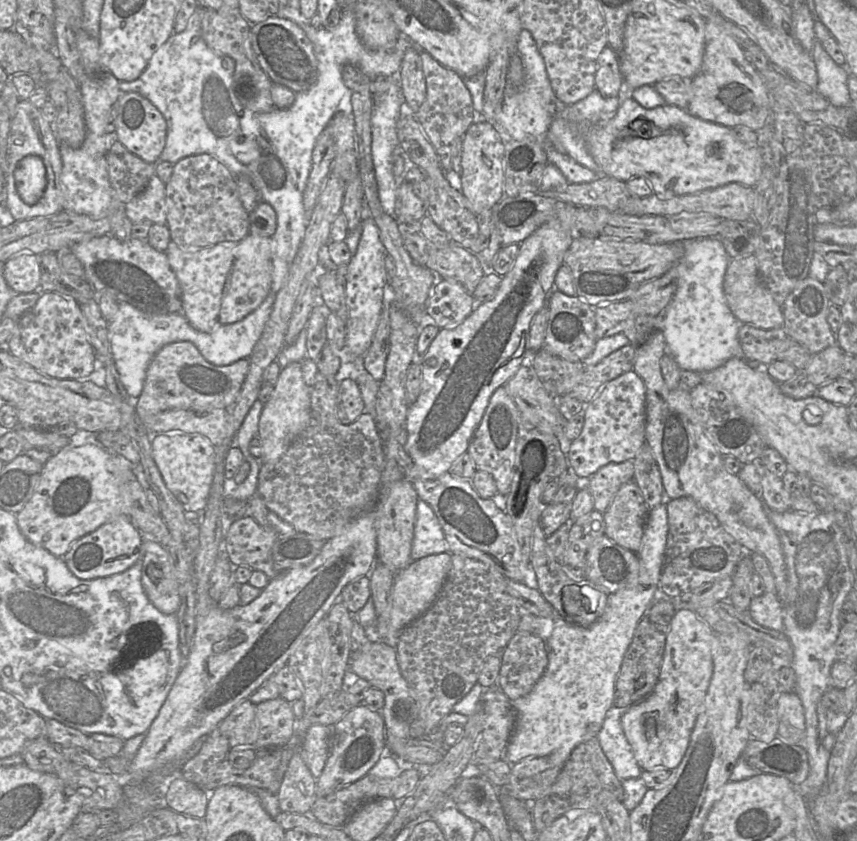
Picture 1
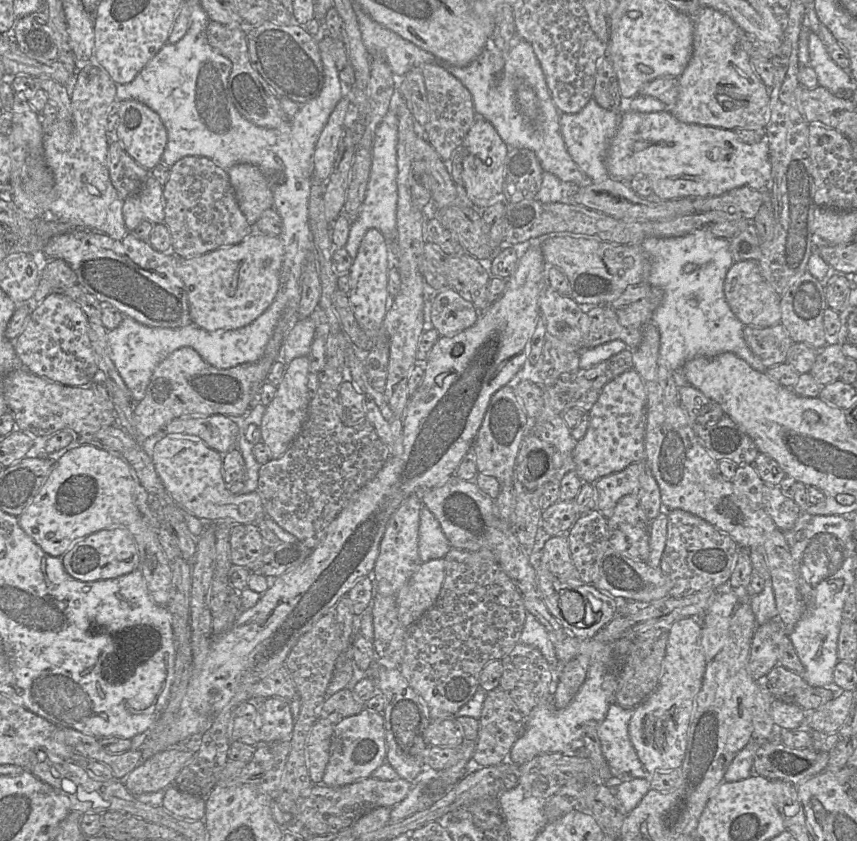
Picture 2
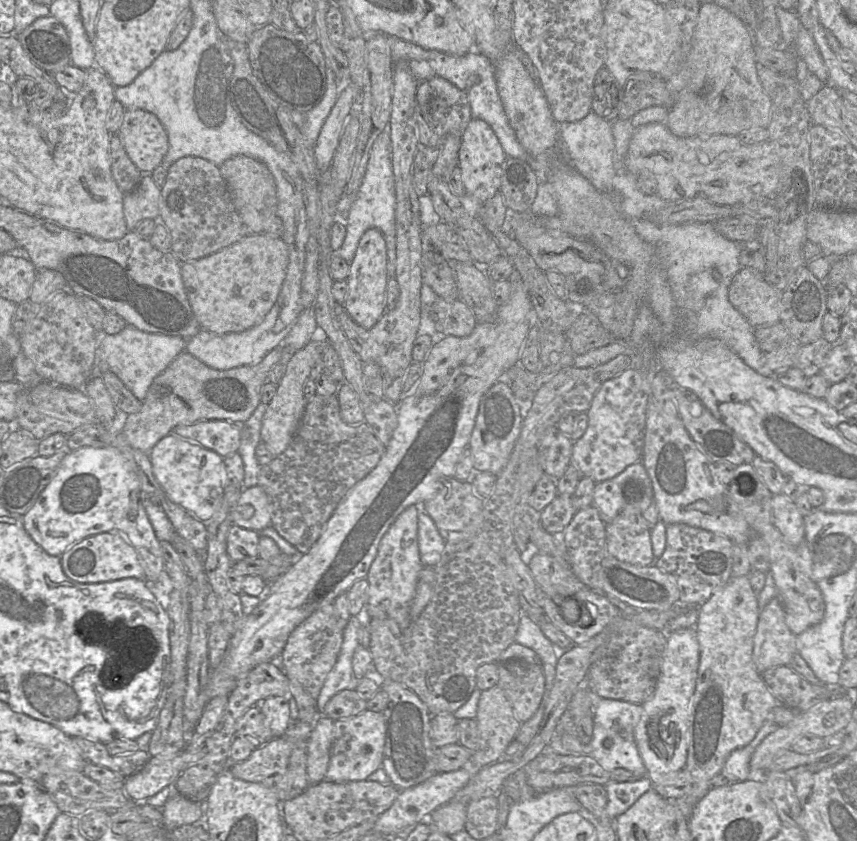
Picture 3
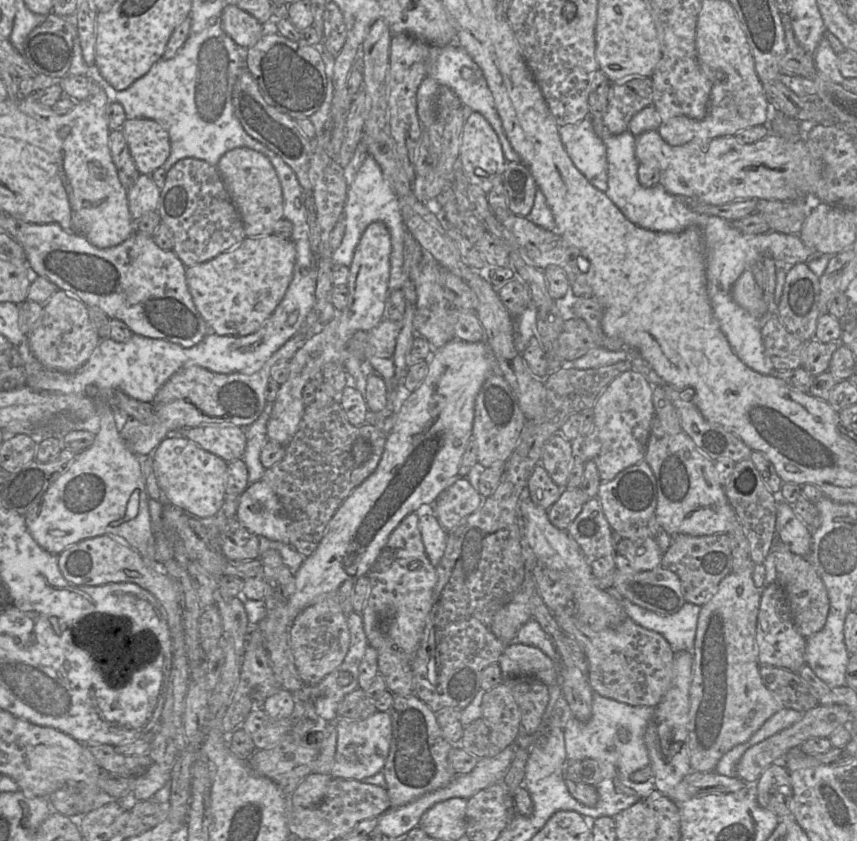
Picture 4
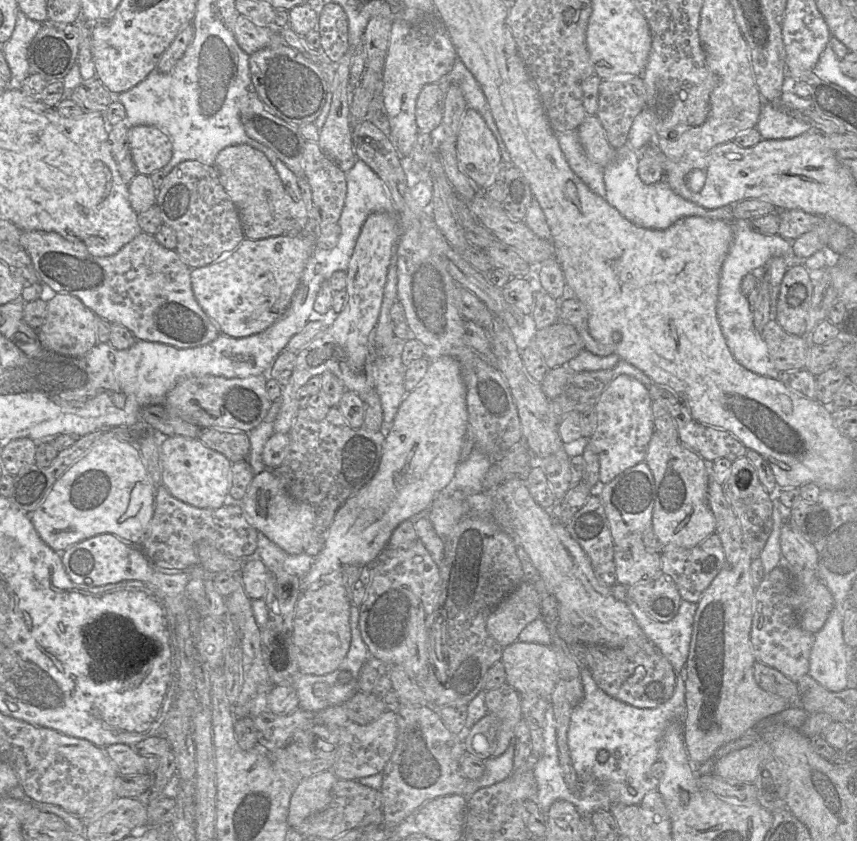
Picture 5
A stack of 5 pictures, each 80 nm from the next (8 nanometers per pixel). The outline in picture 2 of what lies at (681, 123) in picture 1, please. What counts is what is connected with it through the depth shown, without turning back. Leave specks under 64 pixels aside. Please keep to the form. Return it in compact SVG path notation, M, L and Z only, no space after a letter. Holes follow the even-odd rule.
M623 111L616 135L607 151L606 167L610 176L620 180L631 181L639 176L648 178L654 196L663 200L719 196L743 186L764 190L770 186L772 178L767 140L747 144L739 140L733 130L687 124L676 119L670 111Z

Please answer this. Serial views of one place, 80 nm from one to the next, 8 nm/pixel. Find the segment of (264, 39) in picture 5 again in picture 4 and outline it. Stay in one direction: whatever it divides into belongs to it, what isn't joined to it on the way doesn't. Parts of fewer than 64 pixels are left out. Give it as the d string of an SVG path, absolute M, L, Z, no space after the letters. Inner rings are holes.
M234 2L227 4L221 15L225 33L243 49L254 46L266 32L276 32L273 20L260 24L252 15L236 6Z

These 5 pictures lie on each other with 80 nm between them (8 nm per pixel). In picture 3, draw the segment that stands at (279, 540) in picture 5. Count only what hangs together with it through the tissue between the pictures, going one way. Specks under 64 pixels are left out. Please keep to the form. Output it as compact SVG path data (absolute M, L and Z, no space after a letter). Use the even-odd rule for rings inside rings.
M256 485L245 489L231 513L233 525L261 532L272 526L271 503L265 490Z

